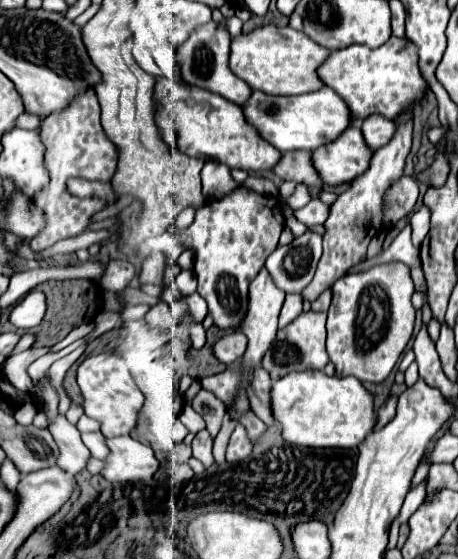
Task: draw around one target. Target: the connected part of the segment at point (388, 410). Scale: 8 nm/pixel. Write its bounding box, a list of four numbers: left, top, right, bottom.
[374,397,396,431]

